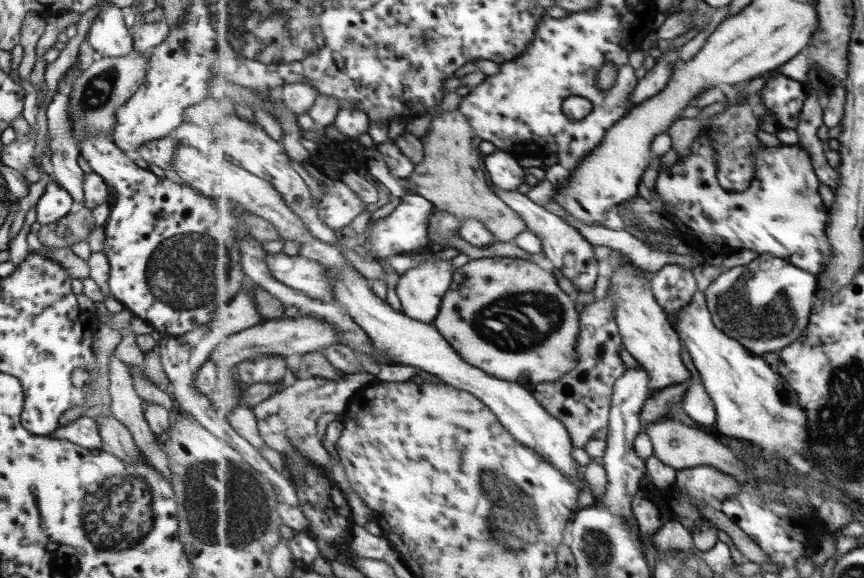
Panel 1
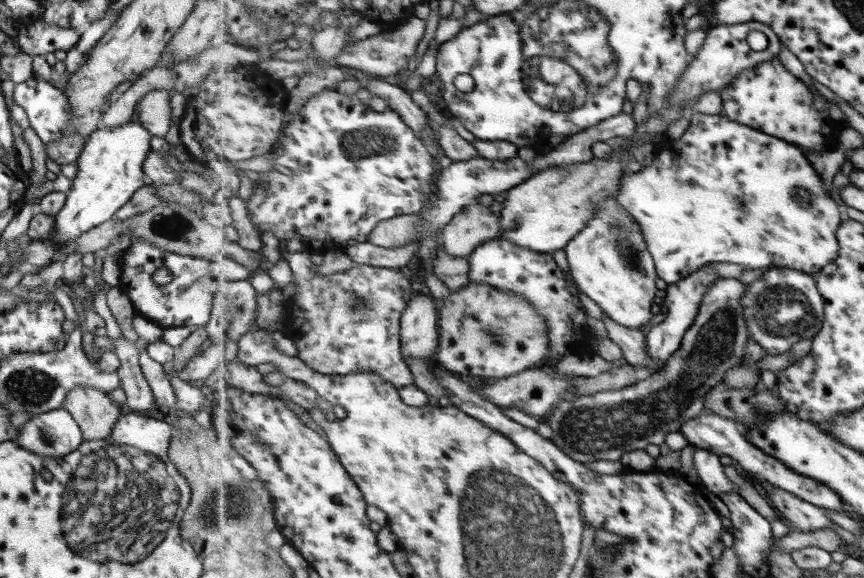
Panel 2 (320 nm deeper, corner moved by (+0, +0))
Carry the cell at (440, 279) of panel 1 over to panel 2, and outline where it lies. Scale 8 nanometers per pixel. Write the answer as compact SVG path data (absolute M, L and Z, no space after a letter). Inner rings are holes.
M416 293L401 319L401 348L407 358L428 359L440 347L439 302Z

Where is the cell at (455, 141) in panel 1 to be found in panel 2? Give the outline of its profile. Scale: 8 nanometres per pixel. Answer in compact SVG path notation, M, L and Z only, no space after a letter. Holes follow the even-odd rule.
M478 201L469 204L457 214L441 232L444 248L451 257L469 258L477 247L493 241L501 234L501 214L493 213Z

